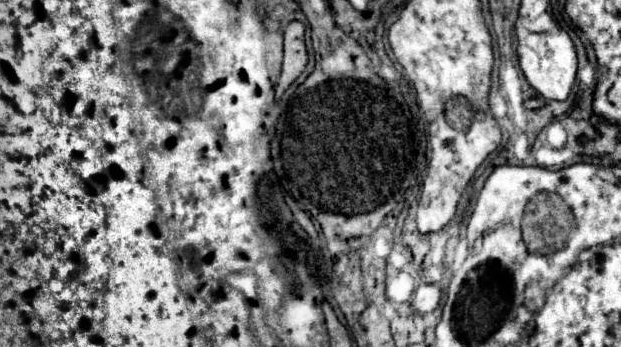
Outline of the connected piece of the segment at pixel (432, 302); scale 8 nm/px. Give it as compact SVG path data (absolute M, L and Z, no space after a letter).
M422 283L414 293L414 307L420 313L432 313L440 305L440 299L442 299L442 293L436 285Z

